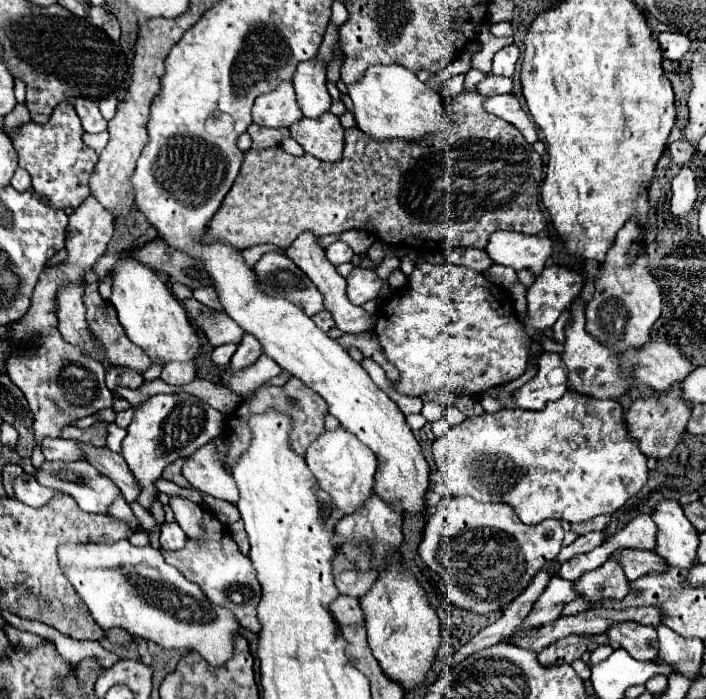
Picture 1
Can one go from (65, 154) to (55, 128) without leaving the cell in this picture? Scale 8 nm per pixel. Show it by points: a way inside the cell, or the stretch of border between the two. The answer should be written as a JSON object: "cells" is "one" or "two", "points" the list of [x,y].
{"cells":"one","points":[[60,138]]}

